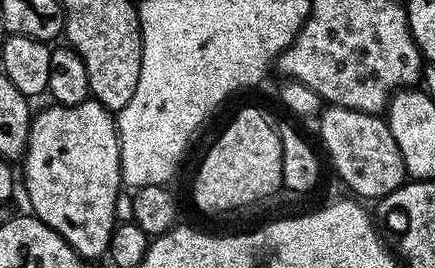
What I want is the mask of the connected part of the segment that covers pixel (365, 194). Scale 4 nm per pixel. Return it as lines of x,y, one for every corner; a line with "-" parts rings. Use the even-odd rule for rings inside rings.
334,104
321,111
318,123
320,140
336,167
335,175
344,180
349,193
365,201
383,201
406,183
402,150
398,150
398,142
394,142
394,134
390,134
390,126
383,115
350,110

